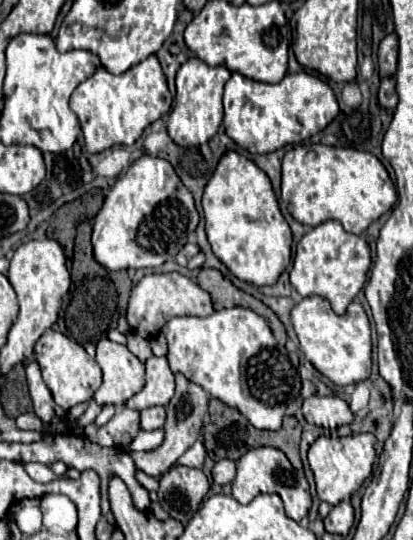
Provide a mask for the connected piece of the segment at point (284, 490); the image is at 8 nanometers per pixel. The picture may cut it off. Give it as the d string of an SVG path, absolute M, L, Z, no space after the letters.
M275 447L249 449L237 461L237 477L233 481L233 497L245 505L245 503L253 501L253 497L257 497L259 493L277 493L285 503L287 517L291 517L293 521L301 521L303 517L307 517L307 511L311 509L309 483L307 483L305 475L301 471L295 471L293 465L289 463L289 459L285 457L285 453Z

